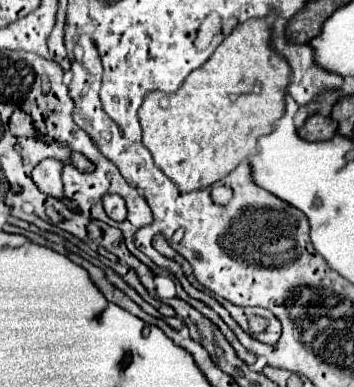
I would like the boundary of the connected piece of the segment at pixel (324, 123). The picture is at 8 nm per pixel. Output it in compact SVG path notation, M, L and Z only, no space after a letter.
M314 113L306 119L306 123L298 129L298 135L306 141L322 141L322 139L330 139L336 135L336 127L334 121L330 117L324 117L320 113Z

